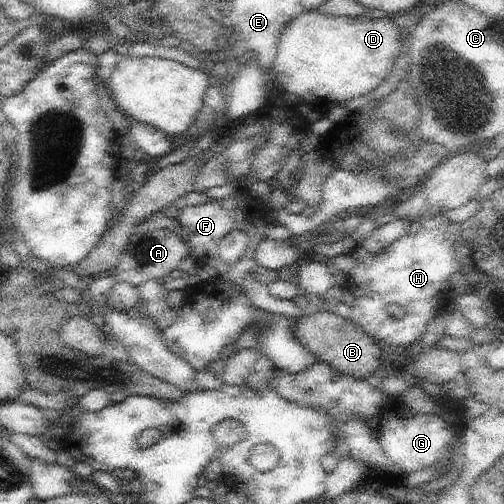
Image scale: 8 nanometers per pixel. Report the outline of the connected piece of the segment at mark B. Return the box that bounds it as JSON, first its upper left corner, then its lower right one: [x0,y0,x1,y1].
[295,310,381,379]

